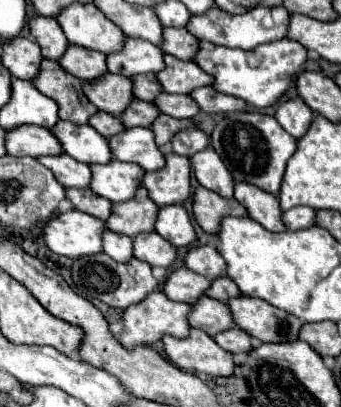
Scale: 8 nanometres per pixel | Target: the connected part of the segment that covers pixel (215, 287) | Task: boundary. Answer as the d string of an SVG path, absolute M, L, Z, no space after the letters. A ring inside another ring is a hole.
M220 277L220 279L212 281L212 285L210 285L210 289L206 291L206 295L214 297L214 299L218 299L218 301L222 301L222 303L228 303L230 299L240 297L242 293L240 293L238 285L234 285L234 281L232 281L230 277Z

